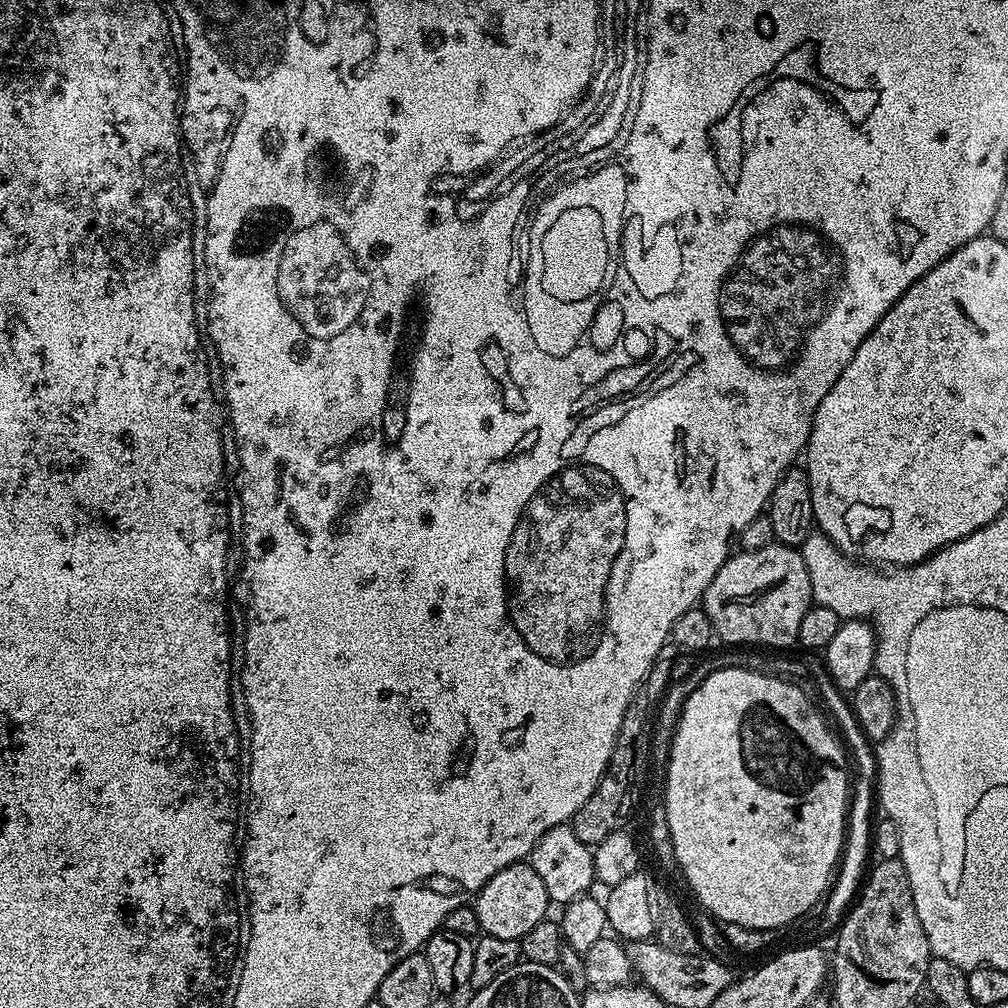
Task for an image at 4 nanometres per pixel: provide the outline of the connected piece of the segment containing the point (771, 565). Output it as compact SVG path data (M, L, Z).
M779 542L737 553L724 561L702 597L704 613L717 637L724 639L728 646L765 644L768 648L788 648L795 645L802 618L814 604L810 574L802 554Z

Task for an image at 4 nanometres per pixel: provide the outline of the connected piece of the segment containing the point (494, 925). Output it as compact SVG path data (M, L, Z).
M521 862L498 870L498 874L494 874L494 878L490 878L490 882L486 882L486 886L476 893L474 907L483 935L520 941L530 934L530 930L534 930L534 926L538 926L538 922L546 919L550 901L546 885L538 874L534 874L531 863Z

